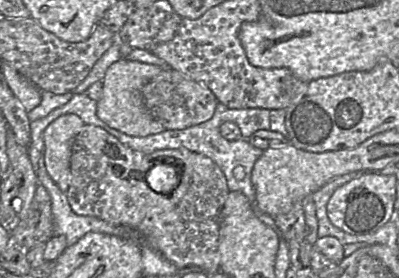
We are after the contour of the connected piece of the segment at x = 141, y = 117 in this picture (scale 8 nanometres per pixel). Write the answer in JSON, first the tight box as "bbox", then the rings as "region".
{"bbox":[97,59,165,137],"region":[[[120,59],[107,69],[103,82],[102,97],[97,102],[97,116],[109,127],[129,136],[145,137],[161,133],[165,127],[147,110],[142,98],[142,88],[163,70],[154,64]]]}

